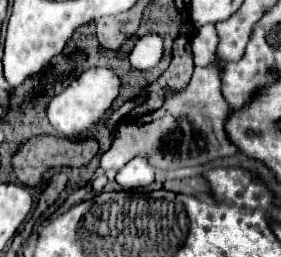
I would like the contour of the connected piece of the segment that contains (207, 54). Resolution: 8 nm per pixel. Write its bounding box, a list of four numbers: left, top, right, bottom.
[192,24,216,66]

